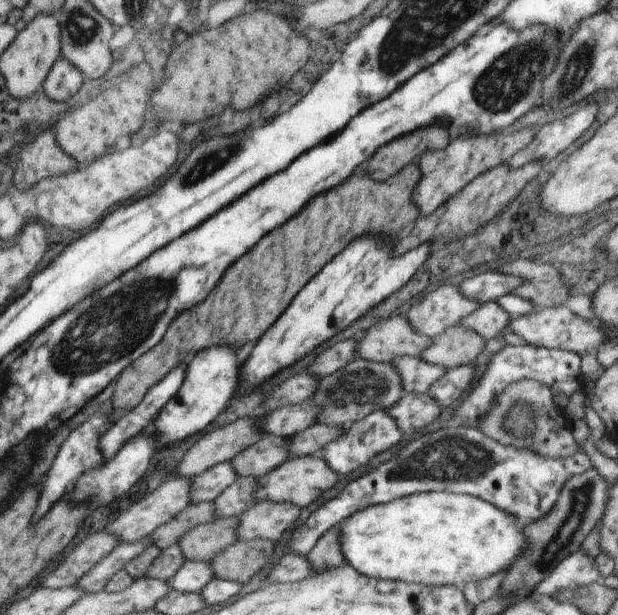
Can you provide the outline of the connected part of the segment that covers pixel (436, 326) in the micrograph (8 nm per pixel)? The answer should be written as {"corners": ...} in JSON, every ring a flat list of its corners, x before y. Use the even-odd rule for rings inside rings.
{"corners":[[443,285,415,303,407,317,416,331,434,339,480,306,476,300,464,297,459,285]]}

